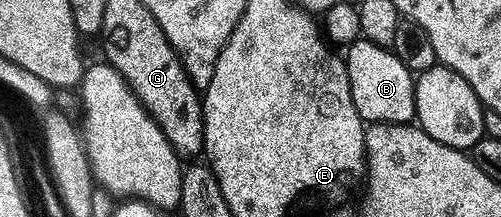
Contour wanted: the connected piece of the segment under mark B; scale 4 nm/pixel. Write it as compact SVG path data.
M365 39L346 45L345 59L353 106L365 122L371 124L410 124L415 120L416 77L390 48L382 48Z

